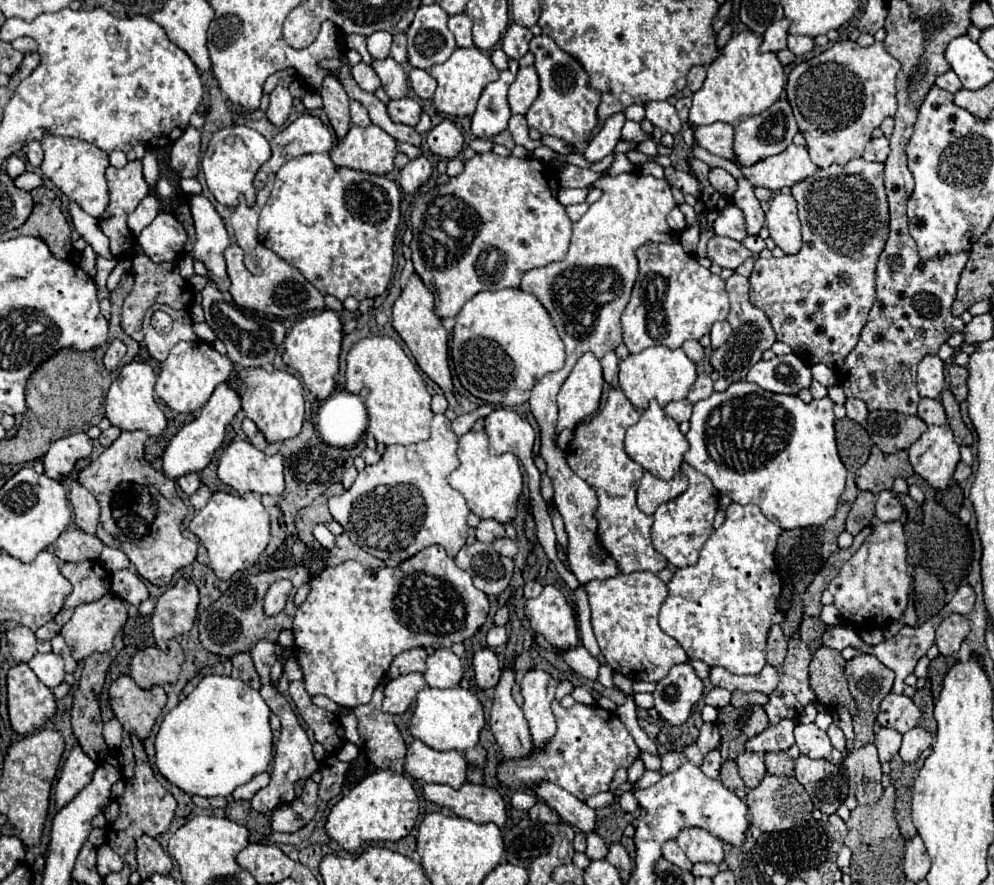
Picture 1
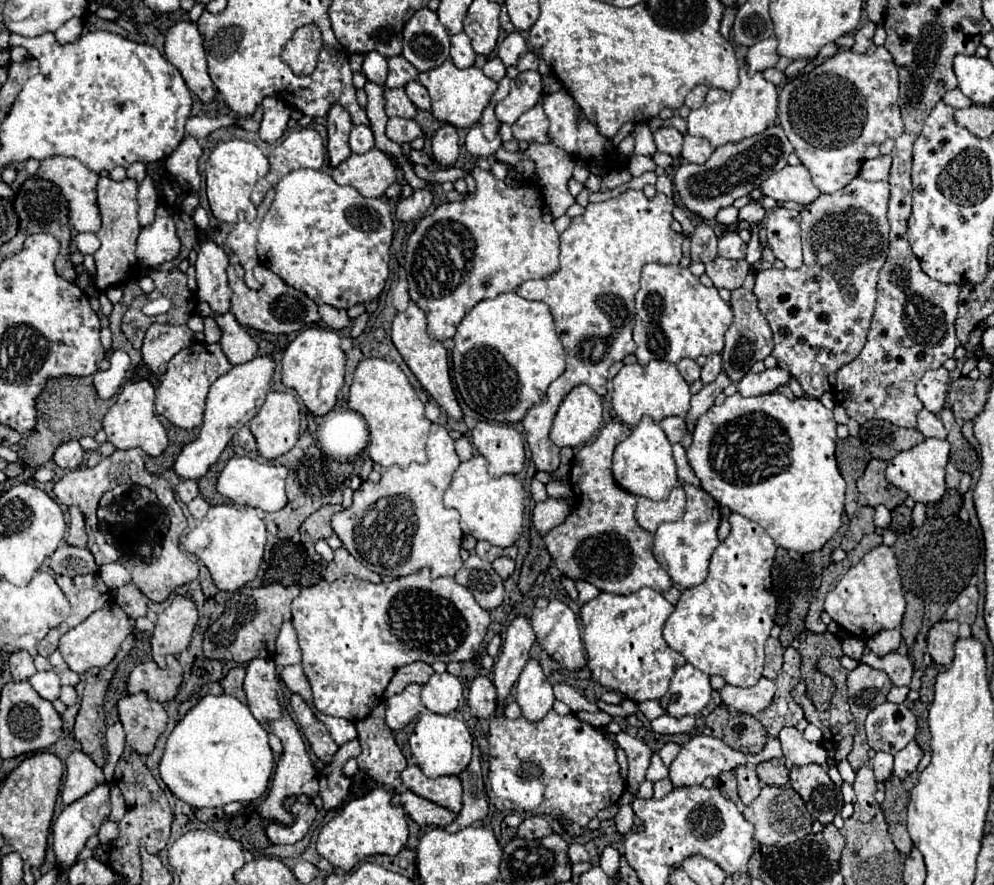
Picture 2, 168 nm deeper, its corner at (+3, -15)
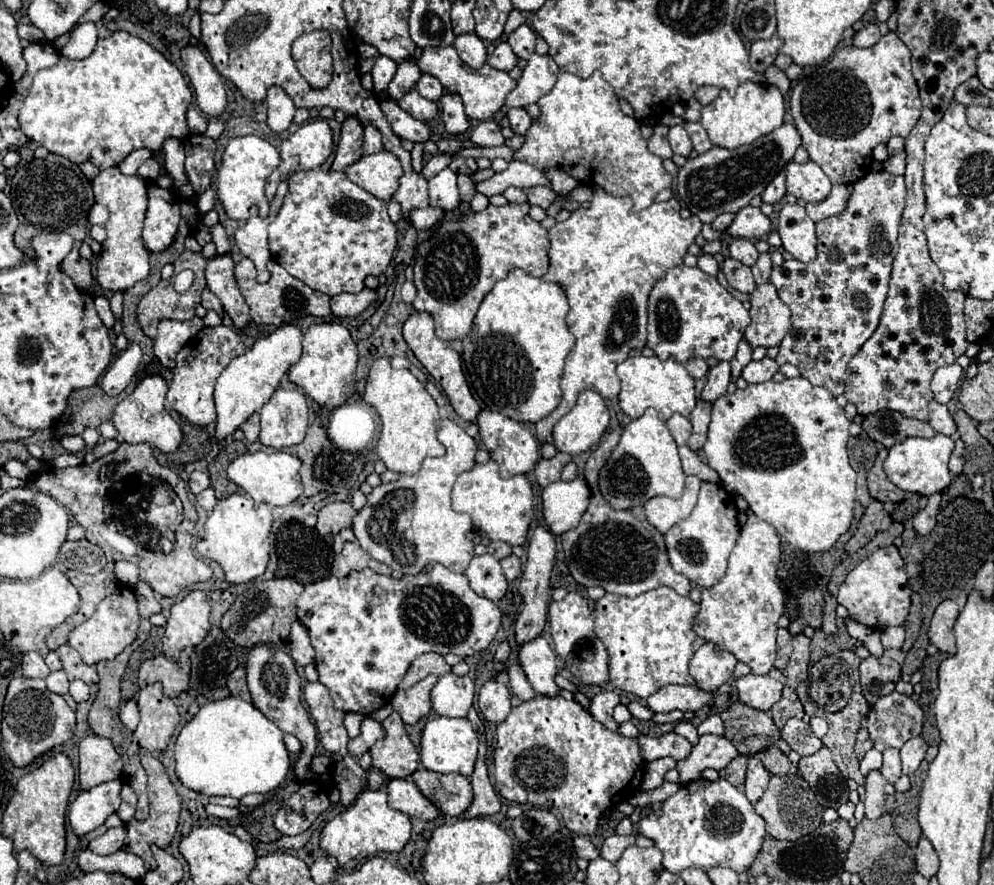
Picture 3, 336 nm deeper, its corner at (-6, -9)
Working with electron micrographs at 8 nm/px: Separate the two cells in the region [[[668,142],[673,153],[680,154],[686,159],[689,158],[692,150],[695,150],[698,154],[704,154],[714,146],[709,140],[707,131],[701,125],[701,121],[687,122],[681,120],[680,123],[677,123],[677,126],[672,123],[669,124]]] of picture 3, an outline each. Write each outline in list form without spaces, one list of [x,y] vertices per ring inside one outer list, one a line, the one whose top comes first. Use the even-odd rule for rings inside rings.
[[[681,120],[681,125],[685,128],[685,131],[691,137],[691,143],[693,145],[693,149],[698,152],[698,154],[704,154],[704,152],[709,151],[714,144],[712,144],[711,140],[709,140],[709,136],[707,135],[707,131],[701,125],[701,121],[698,122],[687,122]]]
[[[672,123],[669,124],[668,142],[671,145],[673,153],[680,154],[686,159],[689,158],[690,153],[694,150],[691,137],[689,137],[689,134],[681,123],[677,123],[677,126],[674,126]]]

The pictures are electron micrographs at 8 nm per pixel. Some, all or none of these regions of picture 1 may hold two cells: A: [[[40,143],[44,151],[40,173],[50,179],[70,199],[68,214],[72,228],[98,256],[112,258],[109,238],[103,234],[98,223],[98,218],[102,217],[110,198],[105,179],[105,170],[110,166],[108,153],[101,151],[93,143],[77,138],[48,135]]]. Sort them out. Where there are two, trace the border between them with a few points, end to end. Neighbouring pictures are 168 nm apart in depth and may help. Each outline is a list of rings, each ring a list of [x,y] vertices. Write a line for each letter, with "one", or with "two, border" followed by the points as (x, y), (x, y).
A: two, border (70, 201), (76, 202), (87, 213), (97, 218)

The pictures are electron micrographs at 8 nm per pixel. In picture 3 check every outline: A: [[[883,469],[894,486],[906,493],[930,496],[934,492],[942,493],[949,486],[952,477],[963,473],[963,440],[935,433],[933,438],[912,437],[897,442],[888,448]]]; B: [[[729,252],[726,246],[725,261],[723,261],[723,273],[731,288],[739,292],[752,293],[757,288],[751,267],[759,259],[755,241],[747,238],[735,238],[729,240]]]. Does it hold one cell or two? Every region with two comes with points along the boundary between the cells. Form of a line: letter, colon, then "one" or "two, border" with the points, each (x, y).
A: two, border (954, 437), (954, 446), (947, 462), (948, 472), (952, 476)
B: two, border (726, 255), (738, 259), (750, 267)

